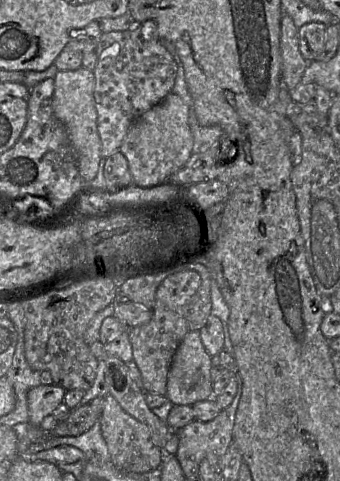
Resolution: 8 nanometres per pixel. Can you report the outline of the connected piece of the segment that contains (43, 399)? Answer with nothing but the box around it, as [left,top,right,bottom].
[27,385,67,426]

